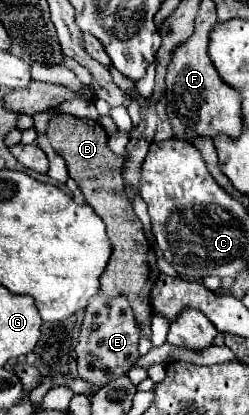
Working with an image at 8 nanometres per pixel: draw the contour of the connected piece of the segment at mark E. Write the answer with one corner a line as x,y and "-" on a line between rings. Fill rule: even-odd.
96,295
88,301
84,321
80,327
78,345
76,345
78,377
92,385
92,391
86,393
88,397
92,397
98,389
102,389
102,385
108,385
110,381
114,381
114,377
126,375
132,369
132,365
140,357
138,337
140,337
140,329
136,325
136,319
132,315
132,309
126,297
104,299

